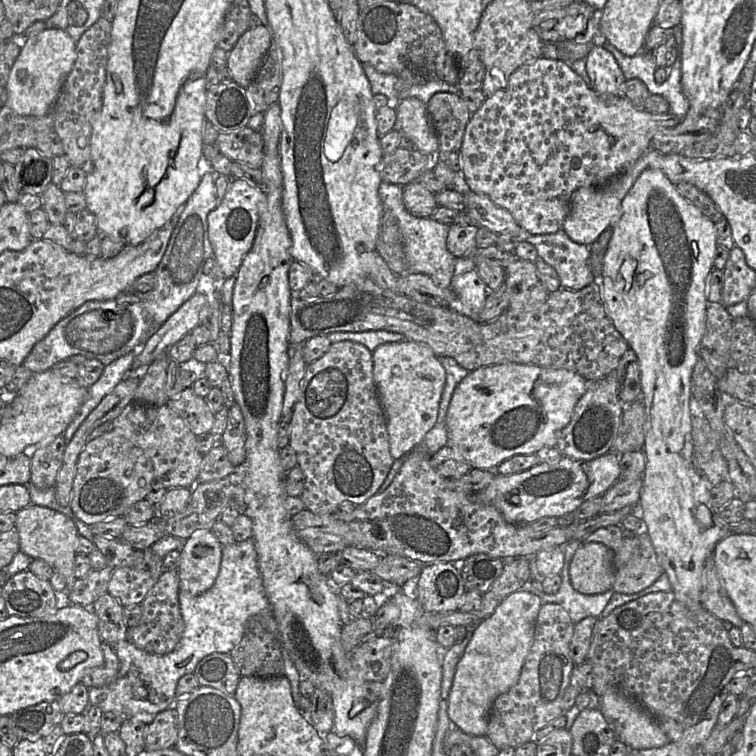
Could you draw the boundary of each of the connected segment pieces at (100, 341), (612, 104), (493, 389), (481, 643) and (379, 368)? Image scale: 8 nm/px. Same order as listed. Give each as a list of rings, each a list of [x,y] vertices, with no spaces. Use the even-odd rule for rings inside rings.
[[[209,165],[201,166],[200,183],[185,203],[173,228],[165,253],[154,271],[155,287],[151,291],[143,296],[121,293],[114,299],[85,302],[34,345],[23,366],[34,374],[40,373],[75,355],[99,360],[106,366],[143,345],[196,292],[203,266],[214,256],[207,216],[217,206],[215,178],[216,174]]]
[[[541,56],[532,63],[524,64],[517,68],[510,76],[506,87],[497,90],[486,97],[478,110],[471,113],[471,117],[464,130],[462,145],[459,150],[461,172],[469,188],[480,195],[487,196],[494,204],[508,210],[524,233],[550,234],[562,228],[563,222],[570,210],[570,201],[574,192],[581,187],[601,186],[611,178],[619,175],[650,148],[654,134],[662,129],[674,127],[682,119],[671,113],[651,113],[634,106],[622,94],[599,94],[589,88],[585,81],[578,75],[569,63],[560,59],[551,59]]]
[[[509,362],[479,367],[473,371],[470,371],[468,375],[459,382],[452,394],[446,413],[446,428],[449,439],[448,443],[462,454],[472,468],[479,468],[483,470],[495,470],[500,463],[515,455],[535,454],[543,447],[556,446],[558,441],[557,431],[564,428],[570,422],[574,407],[580,397],[586,392],[588,383],[589,382],[583,376],[575,371],[546,368],[534,364]]]
[[[527,590],[508,595],[493,614],[482,620],[458,662],[448,698],[452,727],[476,736],[485,736],[495,699],[519,680],[525,658],[535,635],[535,623],[542,606],[541,598]]]
[[[408,339],[378,346],[372,359],[376,393],[386,415],[390,453],[395,460],[419,446],[435,424],[446,373],[428,345]]]

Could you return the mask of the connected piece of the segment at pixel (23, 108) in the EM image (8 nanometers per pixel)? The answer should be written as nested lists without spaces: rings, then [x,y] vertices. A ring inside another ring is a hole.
[[[46,28],[29,38],[23,38],[22,50],[11,68],[5,87],[5,106],[22,116],[49,114],[76,59],[76,43],[66,30]]]

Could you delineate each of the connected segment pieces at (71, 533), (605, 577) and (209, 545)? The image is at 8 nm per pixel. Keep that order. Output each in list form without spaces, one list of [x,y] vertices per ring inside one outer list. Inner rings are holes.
[[[30,504],[16,513],[15,527],[19,535],[20,551],[32,559],[41,559],[50,564],[65,578],[67,590],[72,587],[76,580],[74,560],[79,535],[74,521],[56,510]]]
[[[603,543],[581,544],[569,568],[572,587],[586,595],[601,594],[613,587],[615,567],[613,551]]]
[[[210,530],[184,540],[177,569],[179,589],[191,595],[210,589],[219,573],[222,547]]]

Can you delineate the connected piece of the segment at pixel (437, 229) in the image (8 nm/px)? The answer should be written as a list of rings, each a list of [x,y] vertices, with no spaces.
[[[382,181],[378,193],[383,208],[391,210],[398,221],[404,238],[404,253],[409,269],[412,272],[430,276],[442,288],[450,287],[451,279],[454,276],[456,257],[446,247],[449,225],[431,217],[417,217],[408,212],[403,204],[403,186]]]

